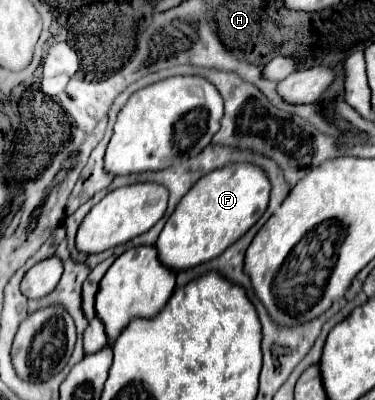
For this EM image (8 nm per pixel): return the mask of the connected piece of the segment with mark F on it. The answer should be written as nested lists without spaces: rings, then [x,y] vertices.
[[[228,163],[226,167],[200,177],[168,217],[156,241],[158,257],[174,271],[218,257],[262,217],[268,207],[268,195],[270,179],[264,169],[252,163]]]

